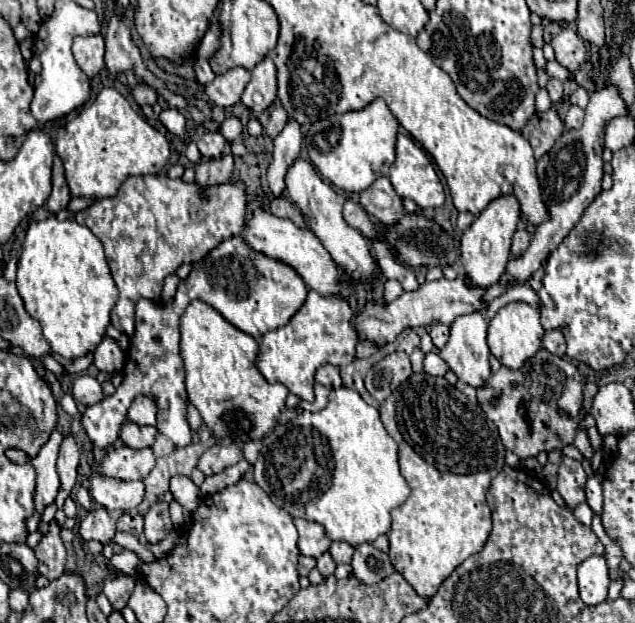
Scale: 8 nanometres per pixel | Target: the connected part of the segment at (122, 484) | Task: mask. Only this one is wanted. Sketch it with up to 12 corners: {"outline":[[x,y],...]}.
{"outline":[[92,467],[90,495],[108,511],[142,503],[144,483],[106,477]]}

